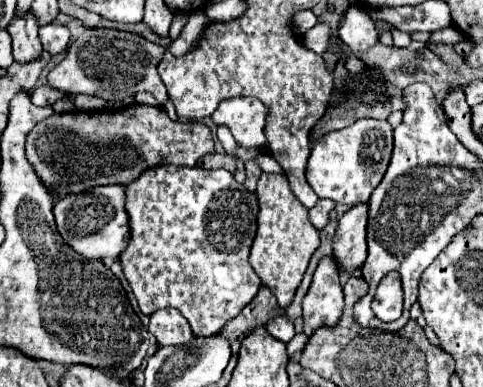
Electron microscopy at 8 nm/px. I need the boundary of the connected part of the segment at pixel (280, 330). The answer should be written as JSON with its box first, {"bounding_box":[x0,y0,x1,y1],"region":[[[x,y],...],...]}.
{"bounding_box":[265,317,295,343],"region":[[[273,317],[267,325],[265,325],[267,333],[273,337],[273,339],[279,339],[283,343],[289,343],[293,337],[295,337],[295,327],[293,323],[287,319],[287,317]]]}

